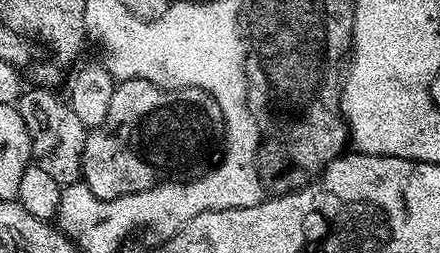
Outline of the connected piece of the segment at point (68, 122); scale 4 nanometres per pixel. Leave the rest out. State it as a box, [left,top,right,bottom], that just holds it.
[18,85,89,187]

